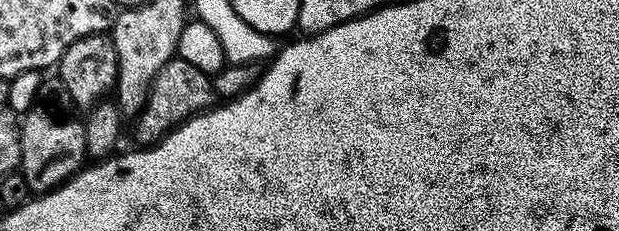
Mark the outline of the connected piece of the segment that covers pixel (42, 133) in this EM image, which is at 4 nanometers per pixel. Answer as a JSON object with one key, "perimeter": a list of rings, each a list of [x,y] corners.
{"perimeter":[[[29,112],[20,127],[22,159],[19,172],[23,173],[33,194],[39,195],[57,189],[69,177],[80,172],[86,161],[86,139],[83,124],[79,120],[59,121],[48,113],[36,112]]]}

